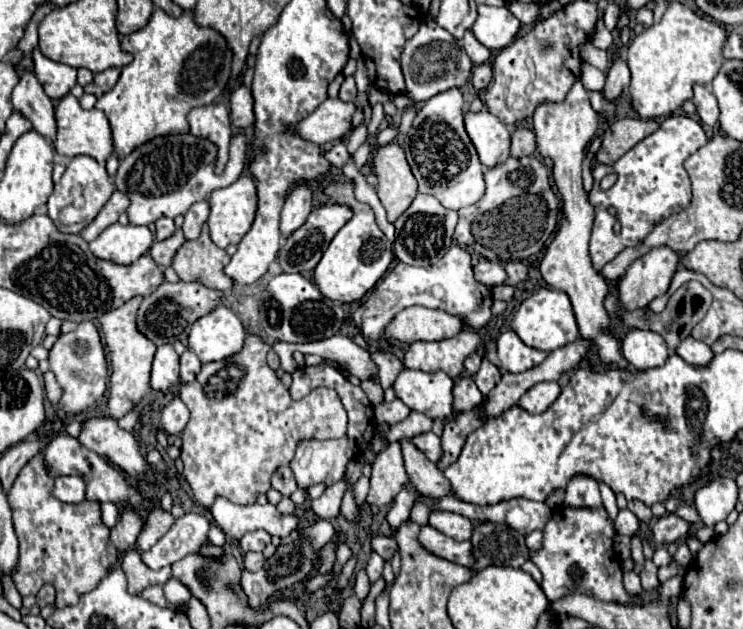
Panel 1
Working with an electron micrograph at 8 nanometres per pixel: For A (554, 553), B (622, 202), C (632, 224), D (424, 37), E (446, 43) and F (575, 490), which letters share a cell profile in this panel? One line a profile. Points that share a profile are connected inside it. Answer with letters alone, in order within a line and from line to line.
A
B C
D E
F

